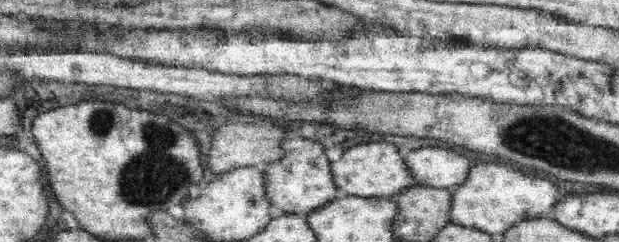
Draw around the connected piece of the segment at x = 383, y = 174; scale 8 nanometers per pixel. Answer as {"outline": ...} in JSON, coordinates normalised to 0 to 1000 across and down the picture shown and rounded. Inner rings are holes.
{"outline":[[[617,583],[565,607],[556,624],[549,665],[535,669],[533,682],[544,785],[543,818],[637,810],[646,789],[670,769],[670,744],[656,698],[649,649],[633,591],[617,591]]]}

